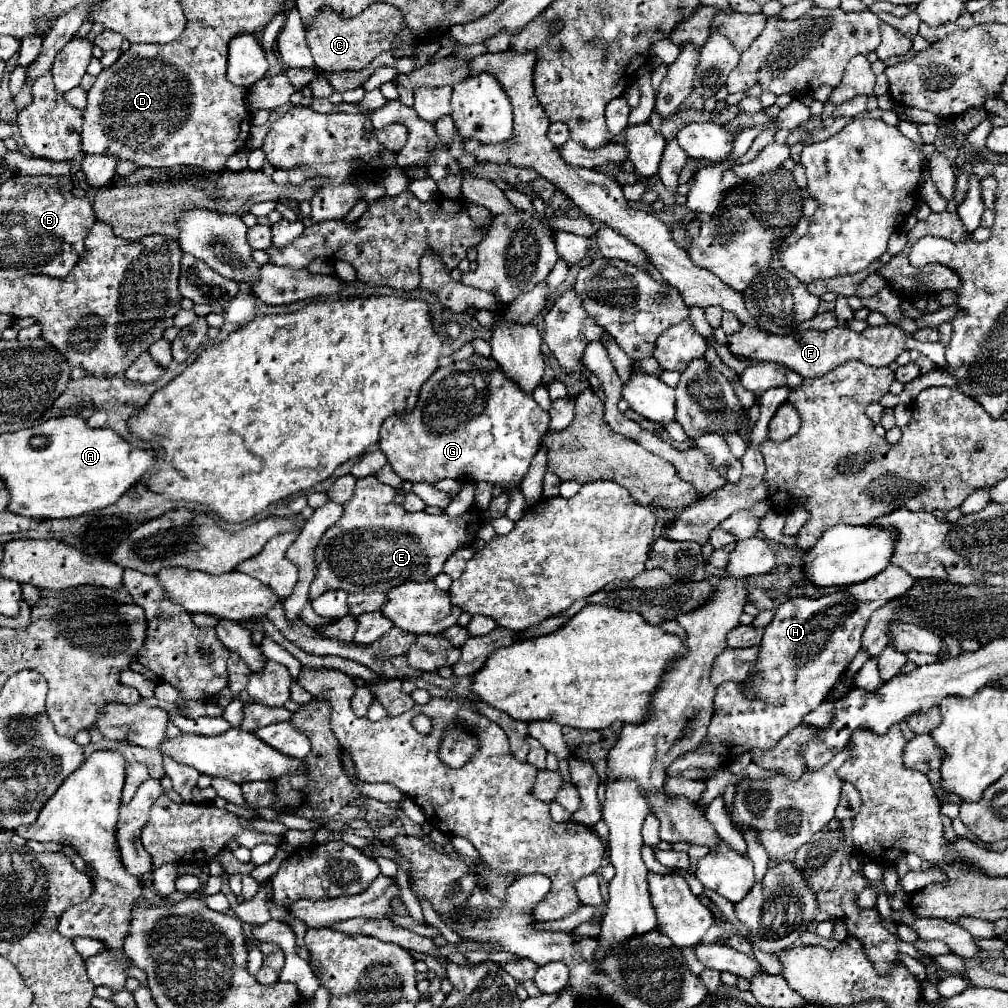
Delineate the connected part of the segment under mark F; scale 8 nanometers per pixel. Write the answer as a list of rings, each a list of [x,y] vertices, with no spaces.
[[[894,325],[868,327],[864,333],[856,333],[848,327],[834,327],[826,333],[802,331],[802,333],[790,333],[790,335],[772,335],[772,333],[766,333],[760,329],[752,329],[752,327],[740,327],[738,333],[726,337],[726,347],[730,349],[730,353],[740,355],[740,357],[748,357],[754,361],[782,363],[806,379],[806,377],[826,375],[828,371],[832,371],[834,367],[838,367],[850,359],[858,359],[858,361],[862,361],[866,365],[874,365],[874,367],[890,365],[904,351],[906,337],[910,337],[910,335],[900,331]]]

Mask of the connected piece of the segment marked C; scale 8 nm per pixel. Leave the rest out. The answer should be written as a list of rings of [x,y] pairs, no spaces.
[[[374,3],[362,15],[351,19],[342,19],[336,13],[332,13],[328,7],[322,7],[320,13],[314,17],[314,21],[306,25],[306,41],[308,47],[312,49],[316,67],[326,73],[336,73],[346,69],[360,71],[382,51],[388,51],[394,57],[406,57],[406,55],[412,57],[420,45],[420,41],[416,41],[412,33],[404,29],[398,11],[384,3]]]

